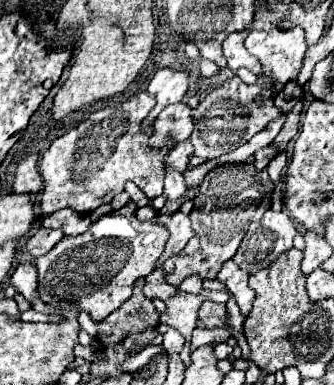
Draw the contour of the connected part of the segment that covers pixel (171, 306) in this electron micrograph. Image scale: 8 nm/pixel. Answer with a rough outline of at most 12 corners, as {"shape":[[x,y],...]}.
{"shape":[[204,289],[178,293],[166,301],[160,323],[178,325],[186,339],[206,300],[226,304],[229,293]]}

